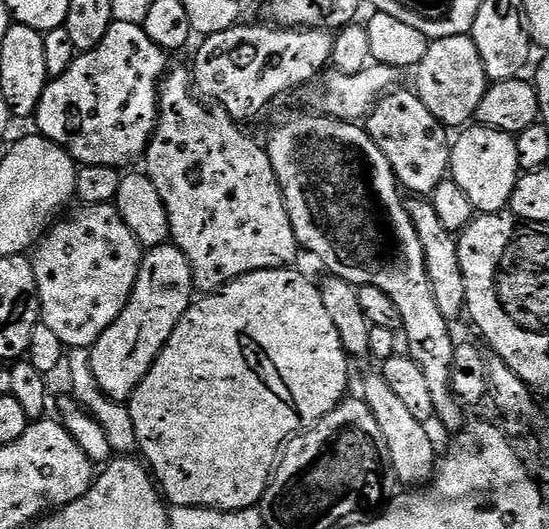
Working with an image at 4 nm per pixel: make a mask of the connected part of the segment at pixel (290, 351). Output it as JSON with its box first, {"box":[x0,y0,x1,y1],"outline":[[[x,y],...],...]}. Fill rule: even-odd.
{"box":[127,267,351,512],"outline":[[[288,267],[252,272],[225,284],[215,293],[202,295],[190,304],[179,326],[175,326],[171,338],[163,346],[159,358],[155,358],[151,370],[129,397],[127,407],[134,423],[140,455],[155,477],[155,483],[164,499],[173,508],[214,508],[216,512],[242,512],[244,508],[257,508],[261,503],[261,495],[269,484],[269,478],[275,471],[283,445],[304,432],[307,426],[315,425],[324,416],[331,414],[331,410],[335,410],[346,399],[351,357],[339,338],[339,330],[335,330],[335,322],[331,322],[323,306],[320,287],[293,271],[292,267]]]}

